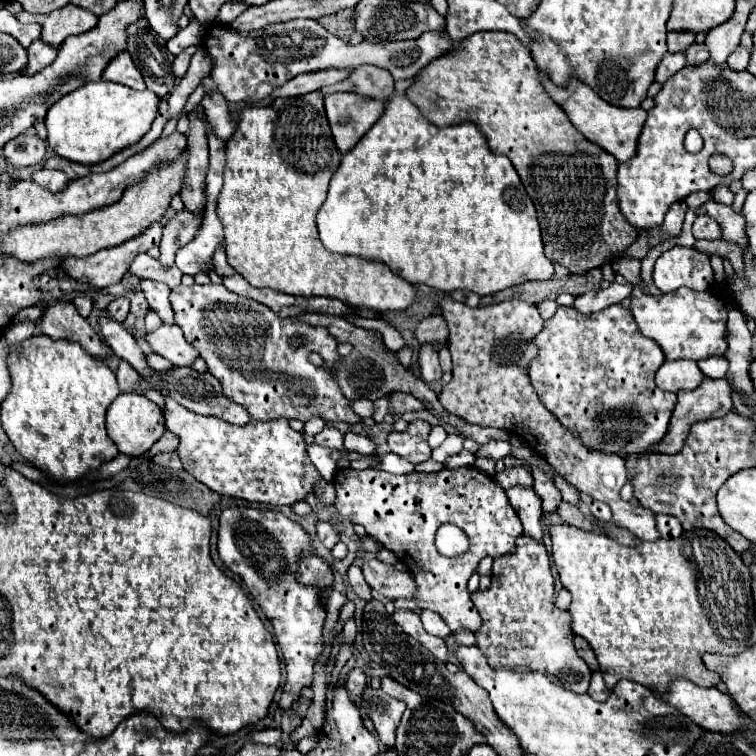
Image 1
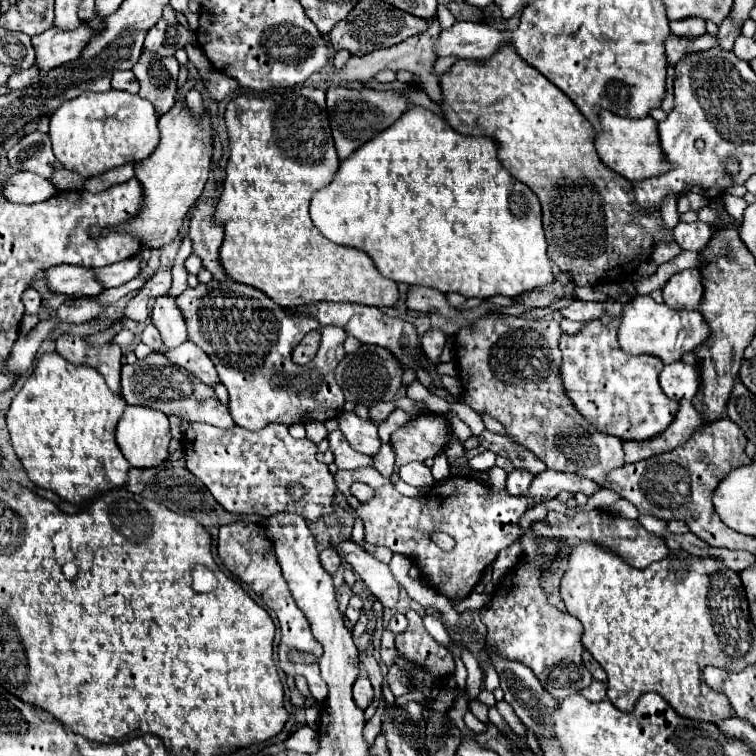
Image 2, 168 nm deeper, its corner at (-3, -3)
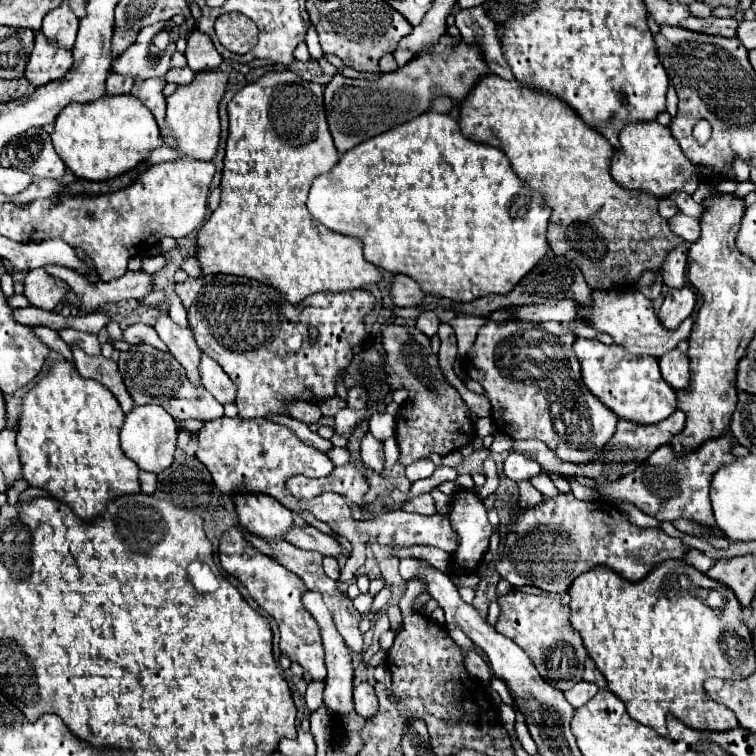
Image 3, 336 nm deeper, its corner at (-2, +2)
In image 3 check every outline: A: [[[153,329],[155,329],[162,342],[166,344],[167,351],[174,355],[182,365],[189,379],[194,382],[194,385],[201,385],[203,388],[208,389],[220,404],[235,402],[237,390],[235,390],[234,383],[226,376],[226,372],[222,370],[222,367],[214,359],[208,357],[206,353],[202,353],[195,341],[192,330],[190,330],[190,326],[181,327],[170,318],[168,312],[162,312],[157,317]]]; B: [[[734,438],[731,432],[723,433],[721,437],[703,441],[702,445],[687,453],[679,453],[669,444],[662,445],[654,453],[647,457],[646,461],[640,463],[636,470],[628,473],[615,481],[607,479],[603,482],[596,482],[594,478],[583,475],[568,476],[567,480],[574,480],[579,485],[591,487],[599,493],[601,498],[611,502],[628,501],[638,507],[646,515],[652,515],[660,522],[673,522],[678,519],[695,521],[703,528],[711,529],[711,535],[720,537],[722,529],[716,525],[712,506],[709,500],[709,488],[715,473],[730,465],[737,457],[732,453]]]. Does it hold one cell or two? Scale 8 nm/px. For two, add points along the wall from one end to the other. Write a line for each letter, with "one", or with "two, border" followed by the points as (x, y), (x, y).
A: two, border (201, 352), (197, 367), (198, 379), (201, 384)
B: one

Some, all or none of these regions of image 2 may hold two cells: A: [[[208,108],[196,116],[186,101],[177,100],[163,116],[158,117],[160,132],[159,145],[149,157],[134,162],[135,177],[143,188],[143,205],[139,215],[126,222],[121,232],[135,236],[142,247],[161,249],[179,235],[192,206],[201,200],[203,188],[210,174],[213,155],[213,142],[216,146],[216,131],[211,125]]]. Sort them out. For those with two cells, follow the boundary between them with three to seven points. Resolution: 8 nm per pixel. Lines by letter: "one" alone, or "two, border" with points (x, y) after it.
A: one

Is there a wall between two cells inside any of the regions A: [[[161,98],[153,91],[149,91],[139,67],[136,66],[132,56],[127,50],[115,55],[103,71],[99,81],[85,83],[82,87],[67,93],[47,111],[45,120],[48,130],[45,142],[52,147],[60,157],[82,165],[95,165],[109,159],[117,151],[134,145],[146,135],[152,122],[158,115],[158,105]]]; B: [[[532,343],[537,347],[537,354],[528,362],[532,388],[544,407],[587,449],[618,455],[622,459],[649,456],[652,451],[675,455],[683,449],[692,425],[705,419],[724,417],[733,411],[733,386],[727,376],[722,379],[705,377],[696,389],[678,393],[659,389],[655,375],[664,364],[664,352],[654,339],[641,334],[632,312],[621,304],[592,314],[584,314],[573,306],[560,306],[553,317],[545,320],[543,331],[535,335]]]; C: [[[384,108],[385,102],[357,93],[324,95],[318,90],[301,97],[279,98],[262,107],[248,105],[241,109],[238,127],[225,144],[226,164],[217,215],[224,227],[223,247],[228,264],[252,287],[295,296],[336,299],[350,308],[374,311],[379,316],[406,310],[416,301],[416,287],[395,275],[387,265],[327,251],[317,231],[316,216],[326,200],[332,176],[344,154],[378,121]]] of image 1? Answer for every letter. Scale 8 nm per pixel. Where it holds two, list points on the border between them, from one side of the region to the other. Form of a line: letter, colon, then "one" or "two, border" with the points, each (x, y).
A: two, border (101, 78), (119, 82), (139, 90), (146, 88)
B: two, border (677, 393), (666, 432), (652, 450)
C: two, border (325, 95), (322, 99), (325, 117), (335, 147), (342, 156)

